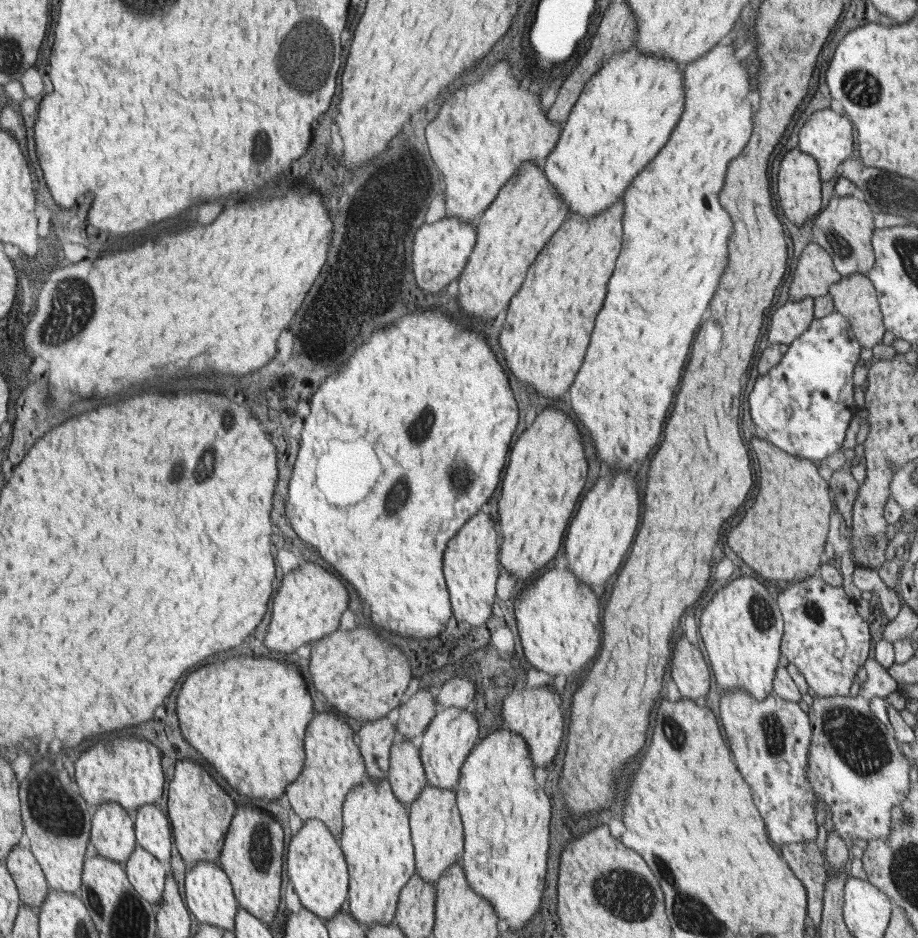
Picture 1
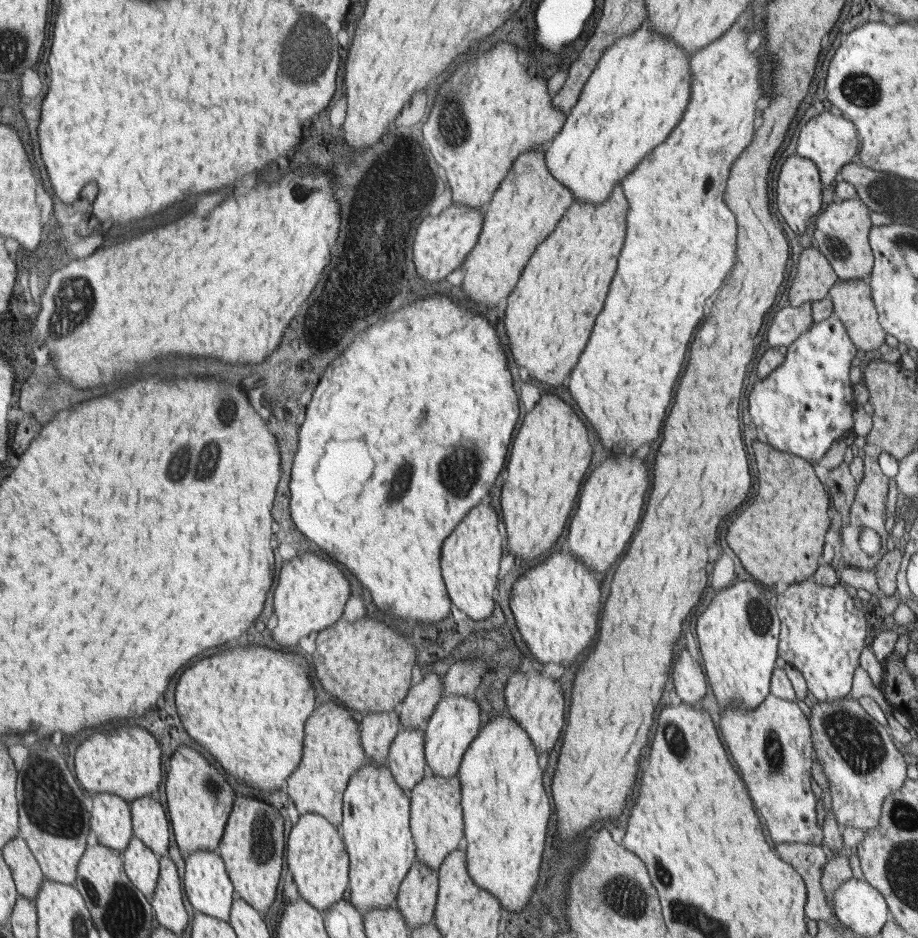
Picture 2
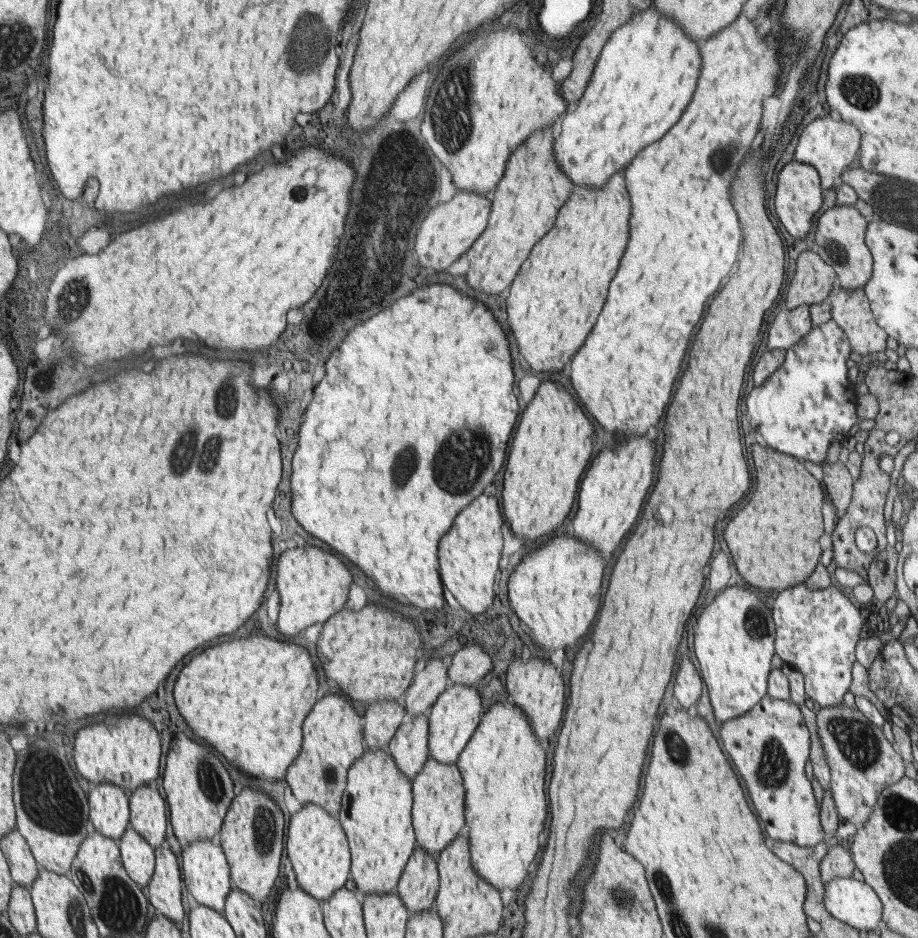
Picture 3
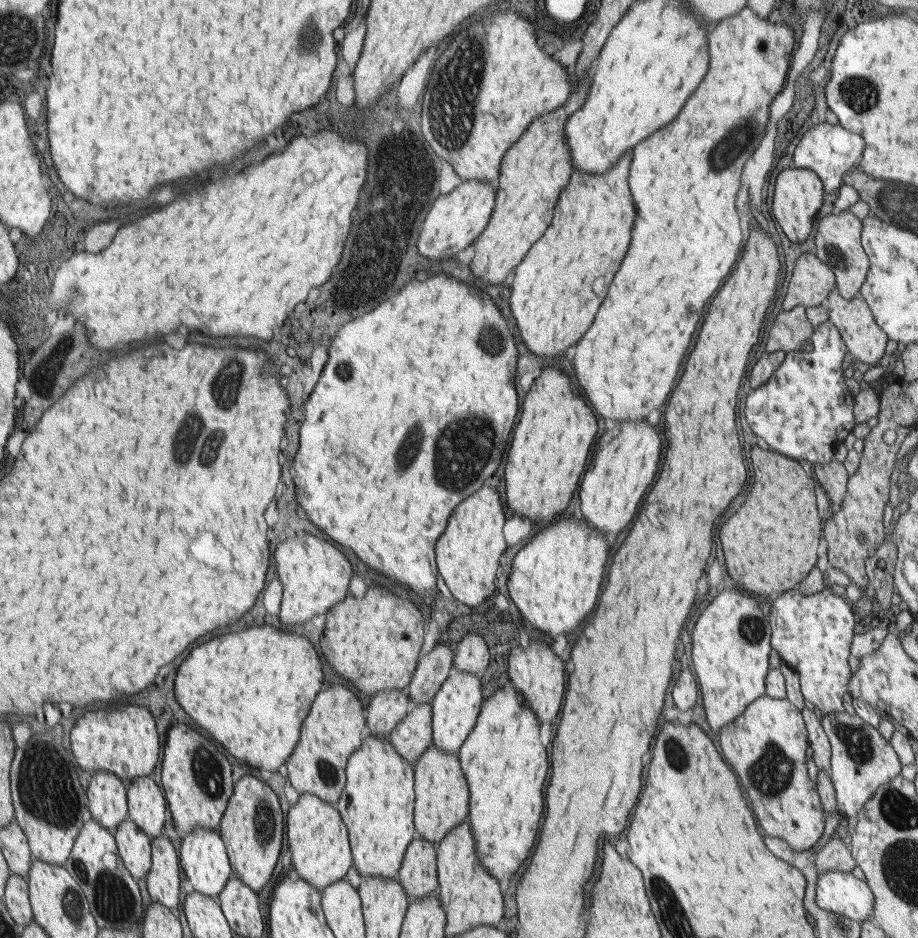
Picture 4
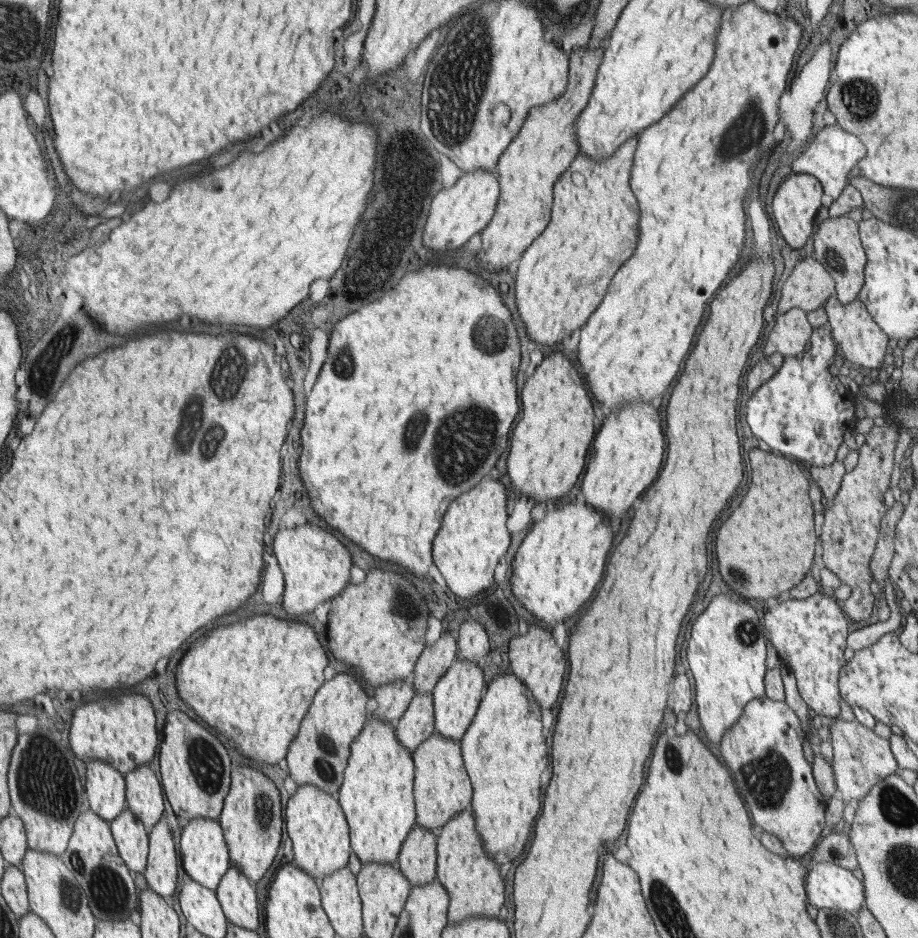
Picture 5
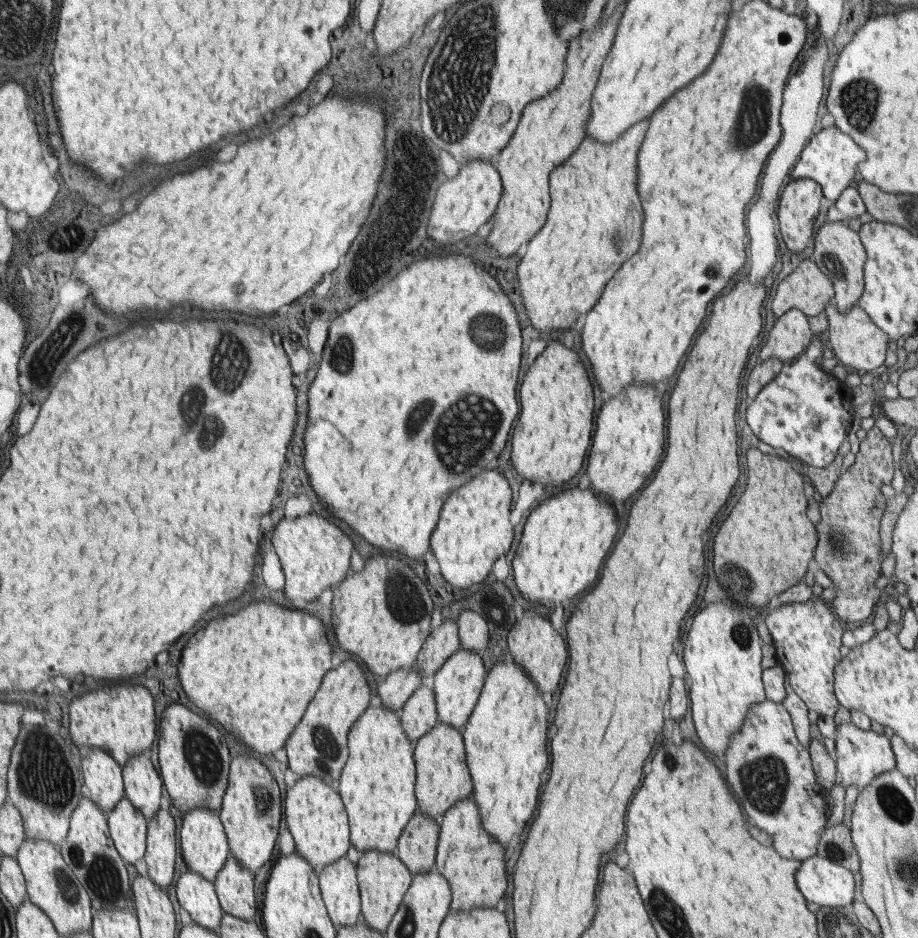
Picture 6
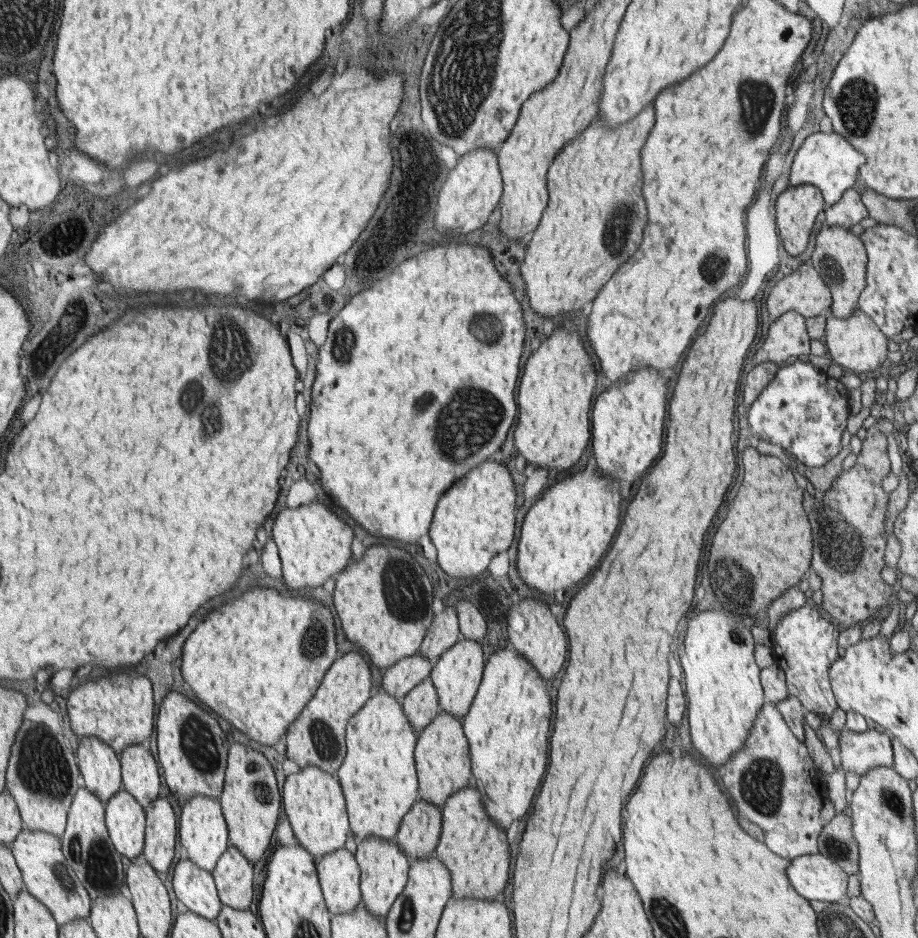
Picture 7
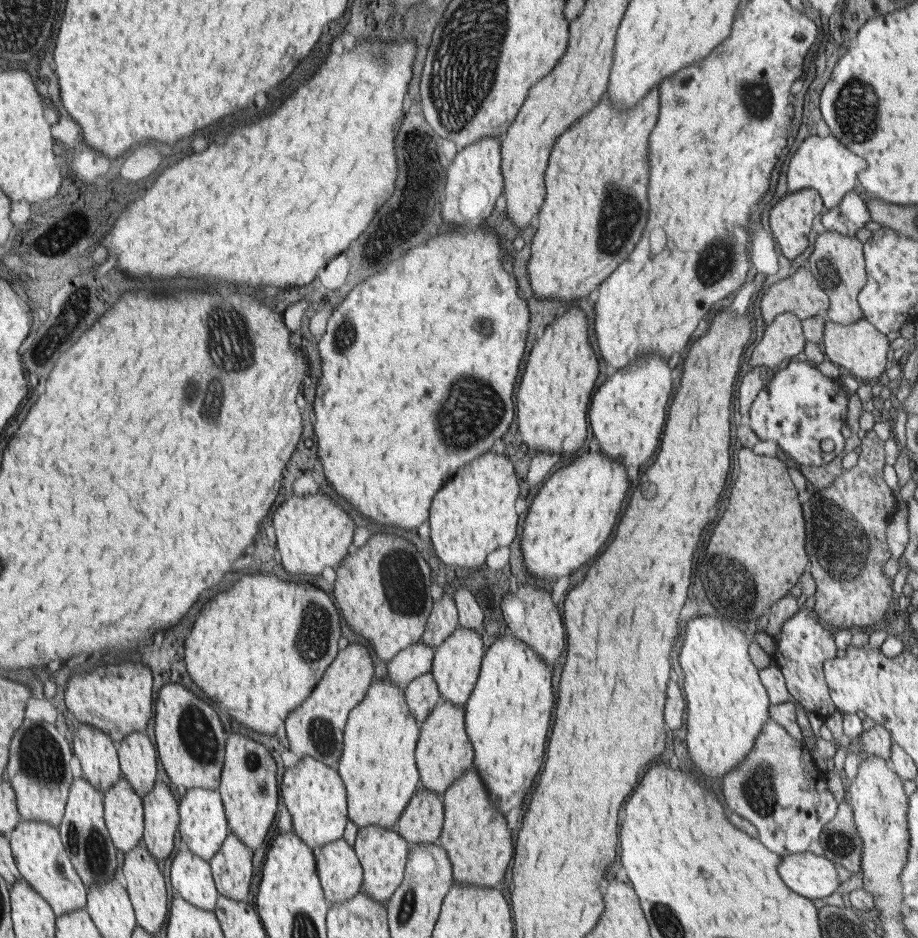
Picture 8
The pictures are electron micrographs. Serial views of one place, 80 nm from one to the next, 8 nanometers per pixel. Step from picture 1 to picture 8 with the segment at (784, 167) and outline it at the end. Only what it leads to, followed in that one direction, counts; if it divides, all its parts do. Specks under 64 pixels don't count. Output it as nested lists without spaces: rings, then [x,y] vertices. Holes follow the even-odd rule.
[[[814,189],[782,192],[779,196],[770,210],[770,228],[788,260],[808,248],[812,220],[825,210],[820,193]]]

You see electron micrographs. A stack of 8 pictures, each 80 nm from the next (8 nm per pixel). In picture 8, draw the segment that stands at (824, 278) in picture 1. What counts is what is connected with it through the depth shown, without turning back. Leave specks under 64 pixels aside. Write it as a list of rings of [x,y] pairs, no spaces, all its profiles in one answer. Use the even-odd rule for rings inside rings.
[[[808,267],[771,285],[760,300],[758,312],[769,325],[782,313],[794,313],[802,320],[816,316],[828,307],[829,296]]]

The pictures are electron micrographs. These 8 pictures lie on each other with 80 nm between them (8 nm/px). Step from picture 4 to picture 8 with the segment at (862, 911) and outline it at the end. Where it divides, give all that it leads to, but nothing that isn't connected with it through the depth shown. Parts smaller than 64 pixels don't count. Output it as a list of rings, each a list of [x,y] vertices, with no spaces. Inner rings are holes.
[[[809,851],[781,856],[776,870],[788,889],[811,900],[836,893],[841,884],[839,868],[825,856]]]

